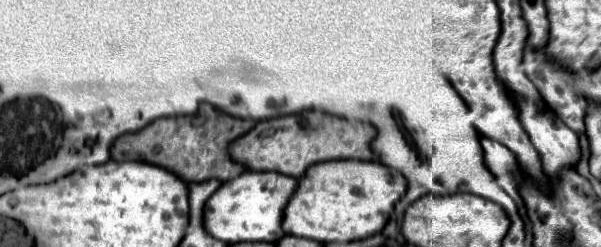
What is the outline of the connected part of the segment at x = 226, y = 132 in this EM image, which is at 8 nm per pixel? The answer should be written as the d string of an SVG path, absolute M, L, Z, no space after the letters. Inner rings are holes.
M202 104L196 116L178 116L178 118L158 118L146 128L122 134L110 148L110 156L114 160L142 160L154 166L164 166L180 180L186 182L202 182L210 178L220 178L222 182L230 180L244 172L242 164L236 164L228 158L228 144L246 134L256 122L232 118L210 104Z

